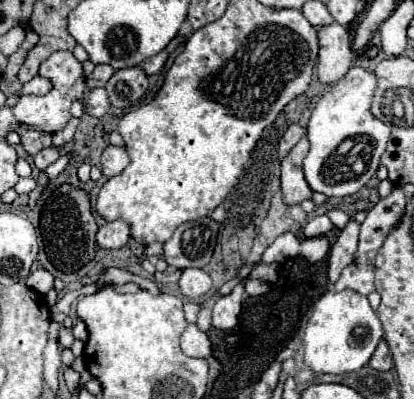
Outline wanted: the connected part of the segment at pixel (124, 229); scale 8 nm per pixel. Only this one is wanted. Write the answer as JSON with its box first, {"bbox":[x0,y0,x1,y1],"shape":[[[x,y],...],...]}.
{"bbox":[97,220,131,250],"shape":[[[113,220],[99,228],[97,246],[105,248],[105,250],[121,248],[129,242],[129,238],[131,238],[131,226],[125,220]]]}

